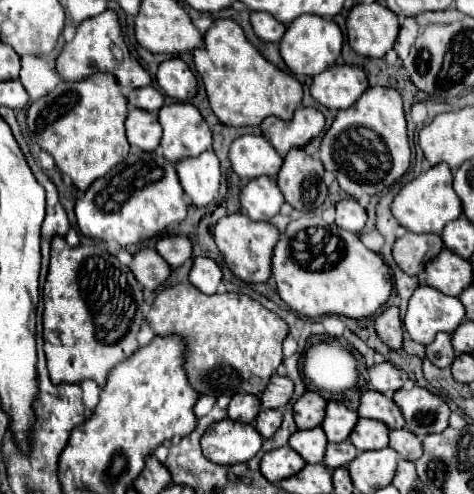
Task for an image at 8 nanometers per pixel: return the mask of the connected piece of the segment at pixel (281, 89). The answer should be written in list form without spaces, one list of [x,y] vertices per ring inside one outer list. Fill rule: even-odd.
[[[225,18],[215,20],[213,26],[205,32],[203,38],[205,38],[205,46],[197,48],[193,52],[193,60],[195,60],[197,72],[203,78],[207,98],[209,98],[209,106],[223,124],[227,124],[227,126],[259,126],[267,116],[277,116],[281,120],[291,120],[295,108],[301,104],[301,98],[303,98],[301,84],[295,76],[285,74],[275,64],[265,60],[255,50],[255,46],[243,36],[241,26],[235,24],[233,20],[225,20]]]

